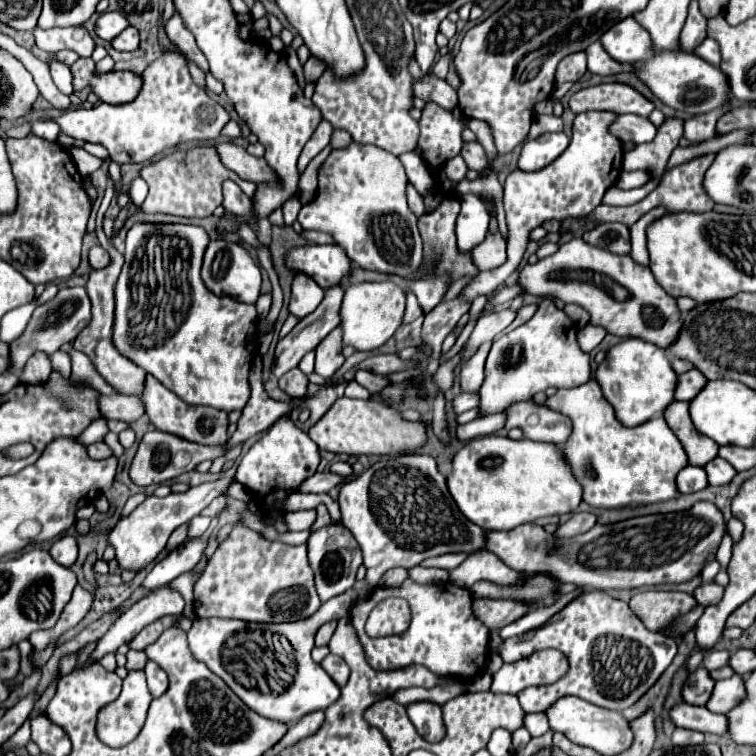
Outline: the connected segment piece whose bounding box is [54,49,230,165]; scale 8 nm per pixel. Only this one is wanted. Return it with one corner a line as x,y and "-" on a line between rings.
168,49
144,69
142,91
134,101
124,105
100,103
92,109
68,109
54,121
74,139
104,145
110,159
124,165
144,163
154,155
188,141
214,141
218,139
220,129
230,121
230,115
192,81
186,57

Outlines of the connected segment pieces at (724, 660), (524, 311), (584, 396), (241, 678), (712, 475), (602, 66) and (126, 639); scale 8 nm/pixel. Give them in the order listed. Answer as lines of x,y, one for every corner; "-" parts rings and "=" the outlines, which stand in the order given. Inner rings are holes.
712,651
704,659
704,667
708,671
714,671
714,669
720,669
720,667
728,665
728,661
730,661
730,651
=
532,303
532,305
526,305
526,307
522,307
518,313
516,313
516,319
508,325
508,327
503,331
503,334
506,334
512,329
516,329
518,325
522,325
522,323
526,323
532,315
534,315
534,311
536,311
536,303
=
596,381
574,389
560,389
556,395
548,397
546,405
568,415
574,423
572,435
562,449
576,479
580,479
584,487
584,501
588,505
620,509
678,497
676,477
688,465
688,455
662,415
640,427
622,425
=
348,589
342,595
336,595
330,601
322,603
316,615
294,623
278,623
278,625
246,623
242,629
242,621
238,619
218,619
218,617
194,619
194,625
188,631
190,651
196,655
196,659
204,661
210,667
210,671
214,671
220,679
224,679
224,683
252,711
256,711
266,719
274,719
290,725
302,719
304,715
312,711
324,711
338,701
340,687
318,663
312,661
310,651
314,647
314,633
320,629
320,625
332,619
338,621
342,617
348,617
350,609
356,603
356,597
358,595
352,589
-
278,635
280,637
284,635
286,639
280,639
-
234,643
236,647
244,645
244,649
234,651
=
722,457
712,459
708,465
704,465
704,469
708,473
710,485
728,485
736,477
736,469
=
592,43
588,49
586,49
586,55
588,55
588,69
592,73
598,73
598,75
612,75
612,73
620,73
620,71
628,71
628,63
618,63
614,59
610,59
610,55
602,49
602,45
598,43
=
168,587
152,591
148,597
136,602
126,613
118,617
118,621
108,629
108,633
98,641
94,653
84,665
98,663
104,655
116,653
120,645
130,643
136,633
142,631
148,623
164,617
164,615
176,615
184,611
184,599
176,595
174,591
168,591

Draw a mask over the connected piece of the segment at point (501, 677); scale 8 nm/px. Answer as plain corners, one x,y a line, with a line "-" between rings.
536,651
526,659
504,663
498,673
492,675
492,693
518,695
530,685
550,685
568,673
568,659
556,651

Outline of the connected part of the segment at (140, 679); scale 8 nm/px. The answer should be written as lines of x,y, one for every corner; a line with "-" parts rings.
128,671
124,683
122,683
122,693
116,701
112,701
110,705
104,705
98,713
98,723
96,723
96,735
100,741
108,743
108,747
124,747
128,745
144,727
146,721
146,713
150,707
152,695
146,687
146,677
144,671

